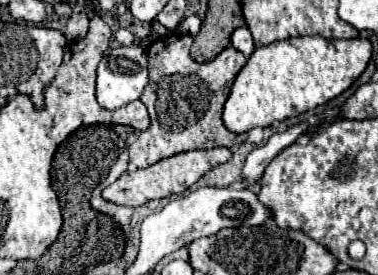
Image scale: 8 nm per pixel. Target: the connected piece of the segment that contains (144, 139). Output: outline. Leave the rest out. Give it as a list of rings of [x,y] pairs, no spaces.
[[[173,33],[155,39],[147,47],[149,83],[141,101],[149,109],[151,125],[129,145],[129,161],[139,169],[191,149],[231,149],[237,143],[237,135],[223,125],[221,115],[231,85],[247,61],[241,51],[227,47],[213,61],[197,63],[189,57],[189,47],[193,42],[193,37],[187,33]]]

